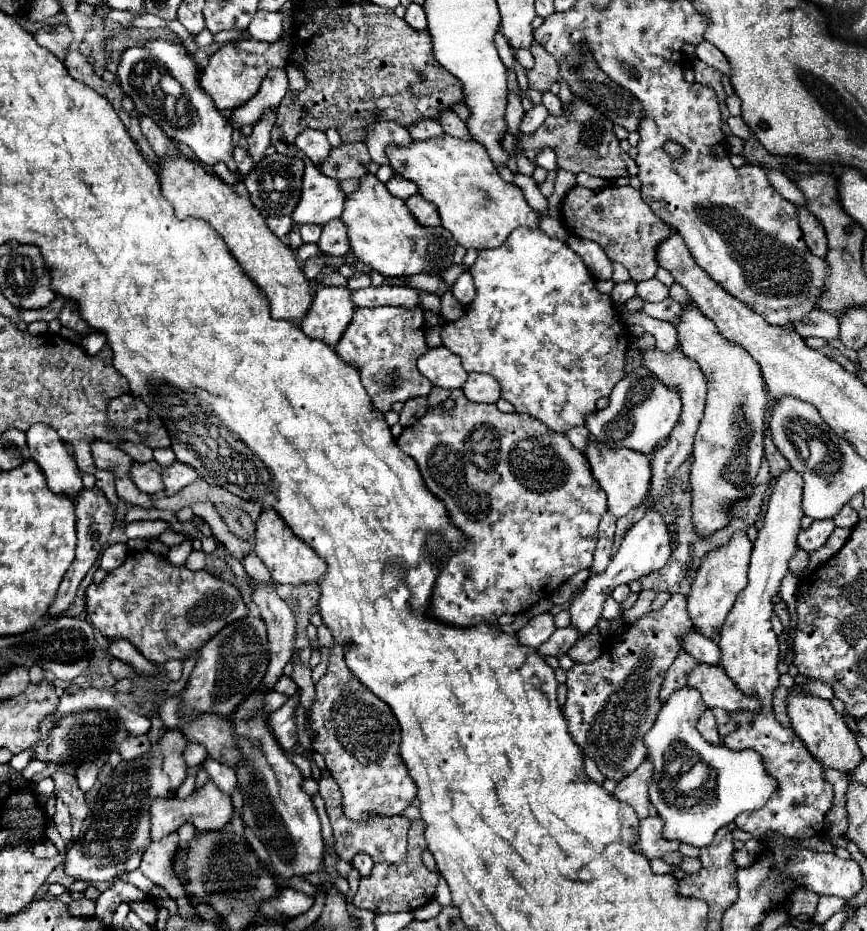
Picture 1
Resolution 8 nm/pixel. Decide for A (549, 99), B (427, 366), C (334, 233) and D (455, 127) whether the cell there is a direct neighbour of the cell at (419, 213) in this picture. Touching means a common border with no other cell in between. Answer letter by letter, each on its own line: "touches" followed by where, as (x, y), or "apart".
A: apart
B: apart
C: apart
D: apart

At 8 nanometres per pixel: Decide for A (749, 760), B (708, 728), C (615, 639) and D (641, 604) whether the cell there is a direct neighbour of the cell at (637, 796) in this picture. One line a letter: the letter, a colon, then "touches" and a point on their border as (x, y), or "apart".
A: touches (651, 779)
B: apart
C: touches (632, 771)
D: apart

